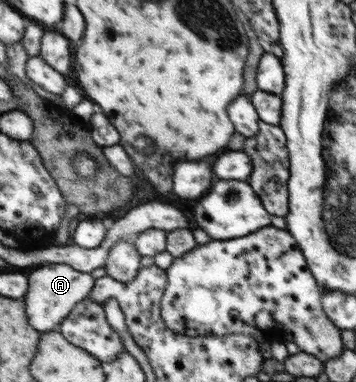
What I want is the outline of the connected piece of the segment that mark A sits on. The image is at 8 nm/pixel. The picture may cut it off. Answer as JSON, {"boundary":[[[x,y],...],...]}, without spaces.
{"boundary":[[[64,263],[39,265],[27,277],[30,287],[22,299],[26,307],[26,319],[40,333],[53,331],[58,323],[61,324],[71,315],[73,308],[93,291],[95,283],[92,273],[82,273]]]}

